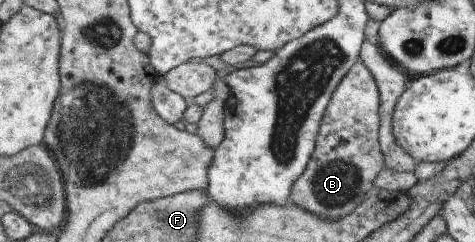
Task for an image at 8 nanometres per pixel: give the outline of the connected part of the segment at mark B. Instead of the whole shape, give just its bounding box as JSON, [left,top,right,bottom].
[292,61,387,220]

